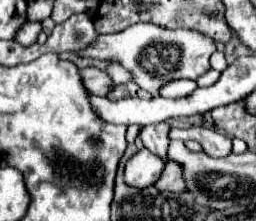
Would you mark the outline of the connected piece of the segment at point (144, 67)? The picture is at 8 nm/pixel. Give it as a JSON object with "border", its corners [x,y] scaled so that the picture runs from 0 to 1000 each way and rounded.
{"border":[[[531,104],[500,131],[438,158],[391,158],[352,222],[305,240],[313,258],[359,258],[383,276],[453,276],[516,330],[516,367],[617,439],[625,394],[680,357],[773,357],[820,312],[820,249],[844,204],[820,167],[750,131],[641,131],[602,104]]]}

